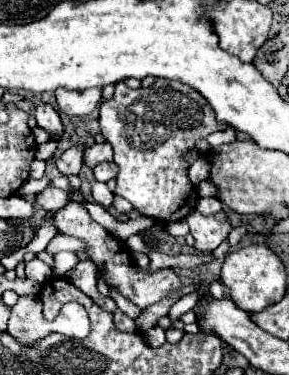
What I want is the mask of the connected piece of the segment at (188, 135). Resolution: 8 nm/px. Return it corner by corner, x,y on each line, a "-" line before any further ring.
155,79
149,89
129,89
123,81
117,83
113,99
103,101
99,109
99,125
101,135
113,145
113,161
119,167
115,193
133,203
145,217
163,223
185,219
197,203
197,193
189,183
181,155
195,141
227,127
225,123
219,125
211,115
211,105
199,91
169,79

